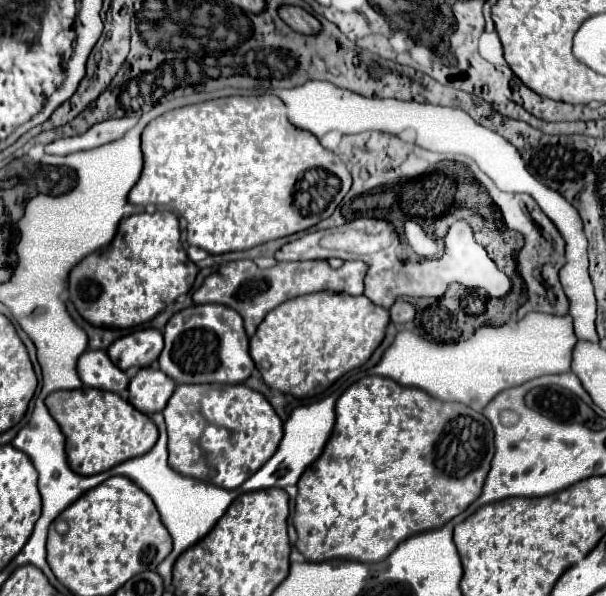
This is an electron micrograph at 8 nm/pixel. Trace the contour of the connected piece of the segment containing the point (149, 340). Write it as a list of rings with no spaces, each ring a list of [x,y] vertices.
[[[138,329],[126,337],[116,339],[108,347],[108,355],[122,369],[148,367],[154,363],[162,351],[164,339],[158,329]]]

